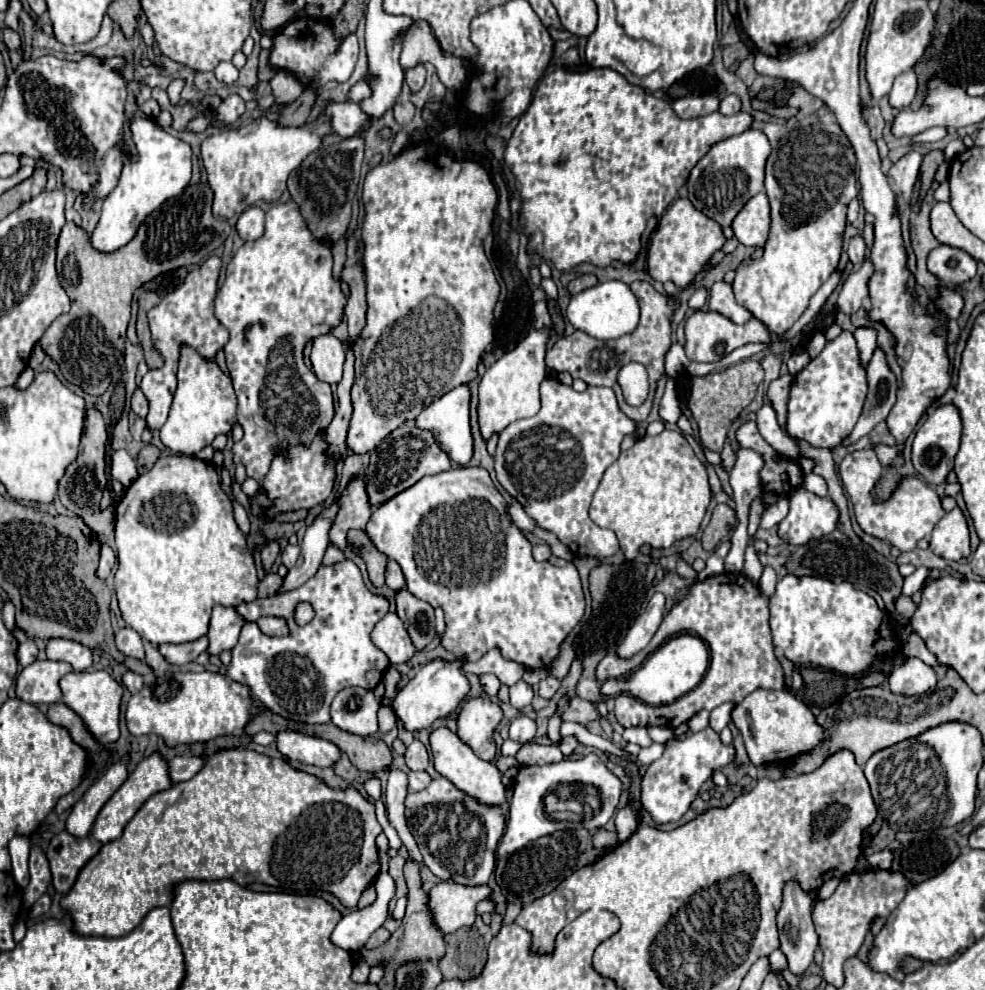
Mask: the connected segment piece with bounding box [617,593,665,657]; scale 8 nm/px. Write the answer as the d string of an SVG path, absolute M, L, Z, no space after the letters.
M655 593L651 597L647 609L631 625L631 629L629 629L623 645L619 645L617 653L621 657L631 657L637 651L641 651L643 647L647 647L647 643L651 641L651 637L659 629L663 615L665 615L665 597L663 597L663 593Z

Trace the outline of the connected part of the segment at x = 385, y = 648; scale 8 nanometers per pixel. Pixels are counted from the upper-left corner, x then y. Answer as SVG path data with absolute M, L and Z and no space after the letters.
M389 611L373 629L371 633L373 643L389 657L393 665L405 663L413 657L415 647L407 635L407 629L403 627L403 621L397 613Z

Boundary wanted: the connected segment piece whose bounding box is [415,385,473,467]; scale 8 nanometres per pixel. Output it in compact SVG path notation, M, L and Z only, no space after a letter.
M459 385L459 387L451 389L451 393L443 395L439 401L433 401L415 419L415 425L419 429L431 431L437 445L449 455L449 459L457 465L463 465L463 467L473 457L473 435L471 435L471 423L469 423L469 407L471 407L471 391L467 385Z

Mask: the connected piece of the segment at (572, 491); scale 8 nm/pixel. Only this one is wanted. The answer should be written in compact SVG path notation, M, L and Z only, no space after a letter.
M545 379L545 381L541 383L541 409L539 409L539 413L533 415L533 417L529 417L529 419L519 419L519 421L507 425L507 427L501 431L501 435L499 435L499 443L497 443L497 451L495 451L495 473L497 473L497 481L503 485L503 489L505 489L513 499L517 499L517 501L523 505L525 513L531 515L531 517L537 521L539 527L543 527L543 529L555 533L555 535L559 537L559 541L571 549L573 555L587 555L587 557L593 557L593 559L597 559L597 561L603 561L603 559L607 559L607 557L611 557L611 555L615 555L615 553L619 551L619 541L617 541L617 537L615 537L613 531L595 525L595 523L589 519L589 513L587 513L587 511L589 511L593 493L595 493L595 489L599 487L599 481L601 481L605 469L607 469L611 463L615 463L617 457L619 457L619 453L621 453L621 451L619 451L619 441L621 441L627 433L633 433L635 427L637 427L637 423L635 423L633 419L629 419L629 417L619 409L617 399L615 399L615 393L611 393L611 391L603 393L603 387L587 387L583 393L579 393L579 391L575 391L573 387L563 385L563 383L557 381L557 379Z

